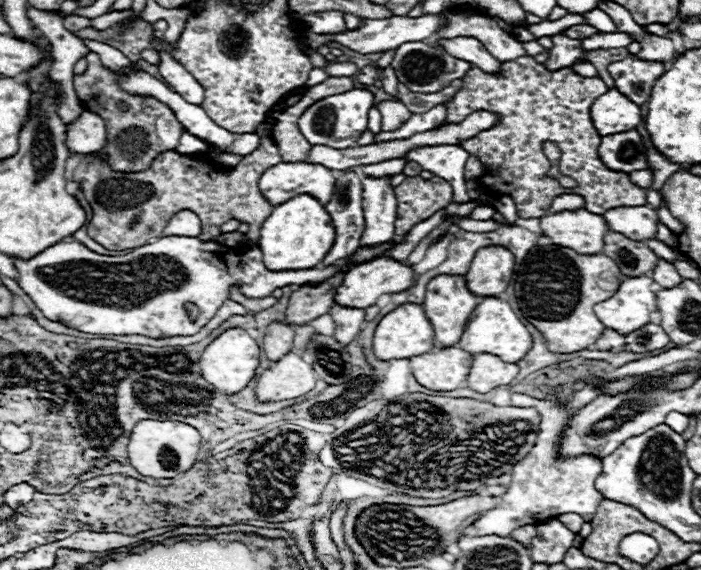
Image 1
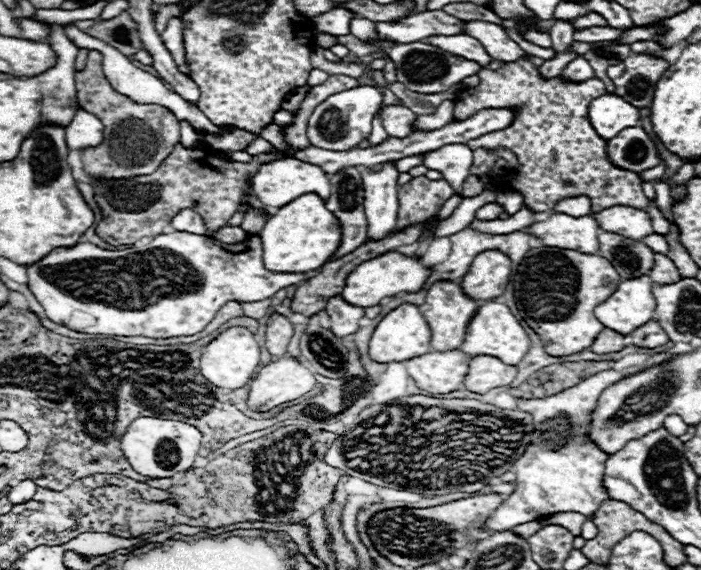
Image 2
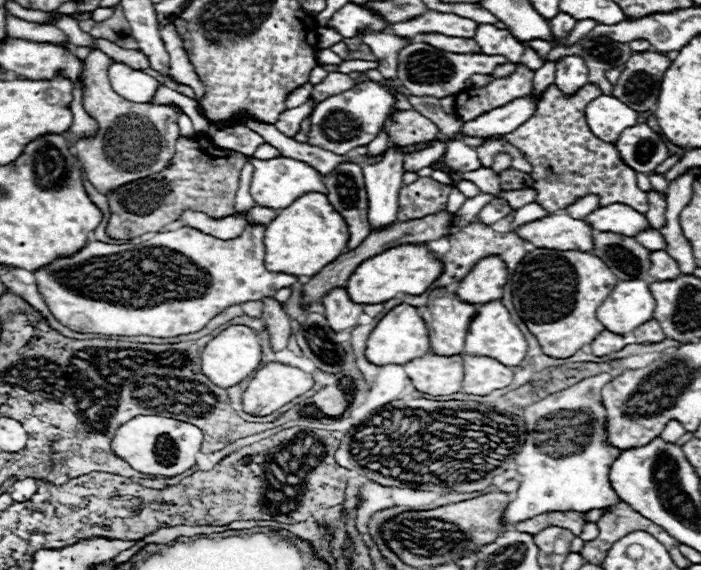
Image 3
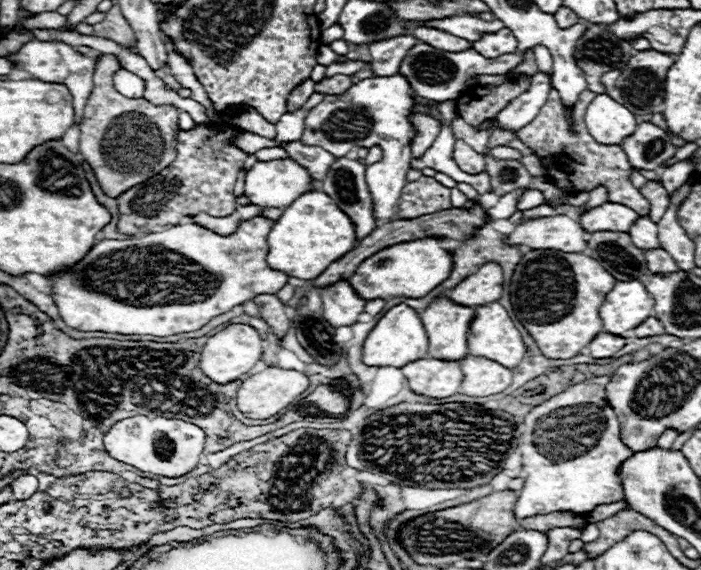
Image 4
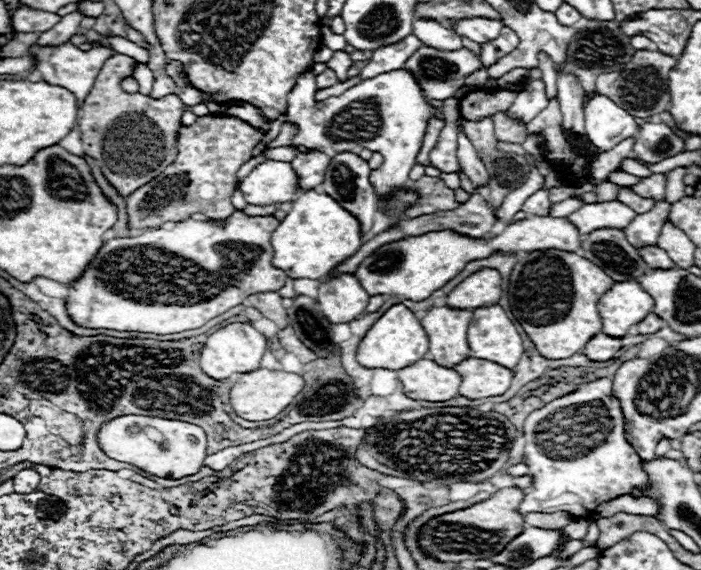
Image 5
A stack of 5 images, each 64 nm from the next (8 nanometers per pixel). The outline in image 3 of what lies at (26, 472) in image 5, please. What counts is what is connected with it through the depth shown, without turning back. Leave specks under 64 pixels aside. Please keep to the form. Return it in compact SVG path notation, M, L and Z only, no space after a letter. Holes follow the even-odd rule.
M22 478L18 480L14 486L12 486L12 500L14 502L24 502L24 500L30 500L34 494L36 494L36 480L32 478Z

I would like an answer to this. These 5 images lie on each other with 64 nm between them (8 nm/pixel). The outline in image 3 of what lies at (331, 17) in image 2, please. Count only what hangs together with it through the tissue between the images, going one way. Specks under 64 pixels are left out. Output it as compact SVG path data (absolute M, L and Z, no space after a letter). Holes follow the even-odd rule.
M348 2L344 8L340 8L332 22L332 28L336 28L344 38L356 38L360 32L368 30L368 32L388 32L388 22L382 20L378 14L374 14L372 10Z

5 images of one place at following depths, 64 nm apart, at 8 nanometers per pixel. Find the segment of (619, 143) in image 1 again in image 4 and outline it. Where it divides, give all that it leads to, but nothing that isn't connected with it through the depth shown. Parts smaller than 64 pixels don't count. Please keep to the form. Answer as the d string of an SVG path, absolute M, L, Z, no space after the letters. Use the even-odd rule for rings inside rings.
M652 122L638 124L636 132L628 136L628 140L624 140L620 146L626 152L630 164L642 170L656 170L658 164L672 158L678 150L670 142L668 132Z

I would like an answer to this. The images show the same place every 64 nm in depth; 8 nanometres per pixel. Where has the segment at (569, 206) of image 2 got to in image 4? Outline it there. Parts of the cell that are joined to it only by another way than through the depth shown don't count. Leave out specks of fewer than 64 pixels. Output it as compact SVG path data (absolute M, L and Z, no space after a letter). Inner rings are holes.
M598 186L598 188L594 188L594 190L590 192L590 200L588 200L588 204L586 204L586 206L580 206L576 212L582 212L584 208L600 206L600 204L604 204L604 202L608 202L608 190L606 190L604 186ZM590 202L592 202L592 204L590 204Z

